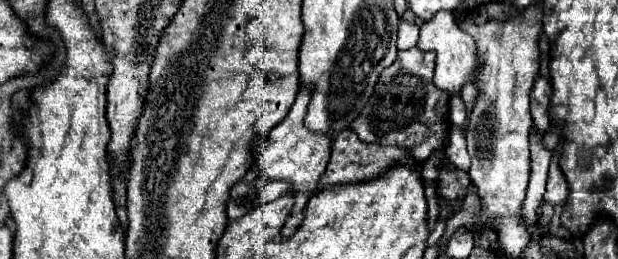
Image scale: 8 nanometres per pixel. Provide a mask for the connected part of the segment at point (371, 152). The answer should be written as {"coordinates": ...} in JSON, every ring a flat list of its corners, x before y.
{"coordinates":[[346,130,342,132,334,142,332,142,332,154,326,166,326,172,320,178,320,186,334,186,334,184,354,184,354,182,370,182,374,178,380,178,382,174,386,174,390,168,394,166,406,166,410,168,414,174,422,172,422,164,418,160,414,160,414,156,410,154,410,150,402,148,402,146,382,146,382,144,368,144,364,140,358,138,358,134,354,130]]}

